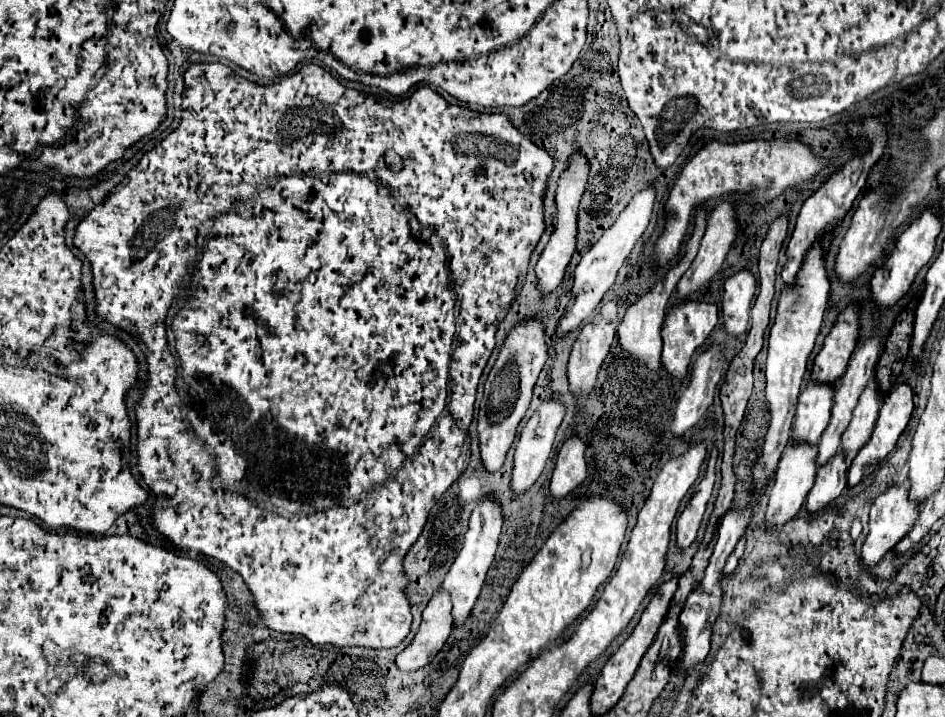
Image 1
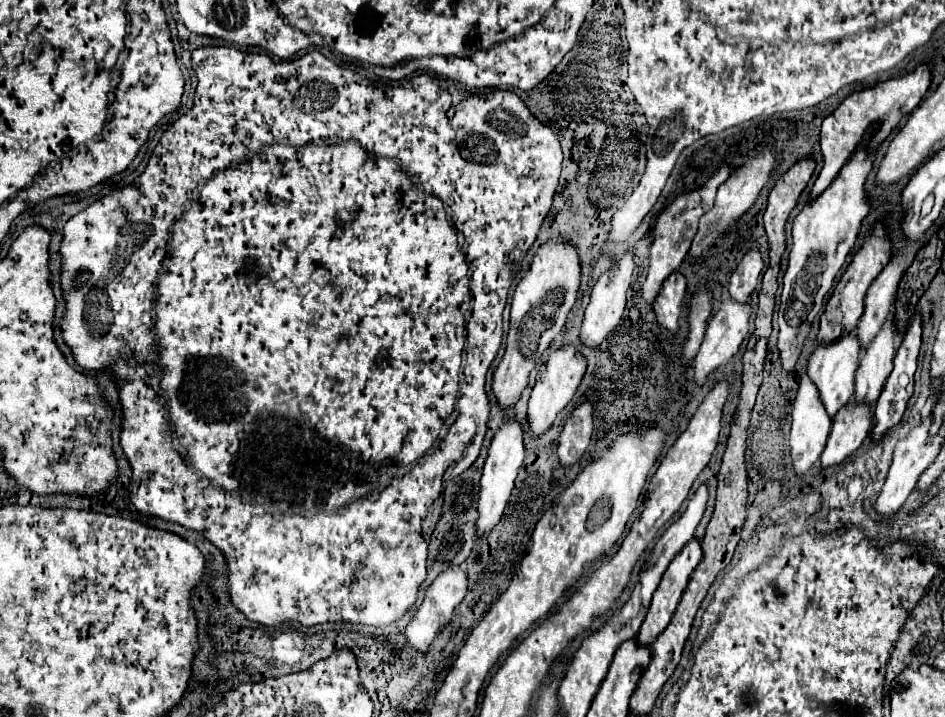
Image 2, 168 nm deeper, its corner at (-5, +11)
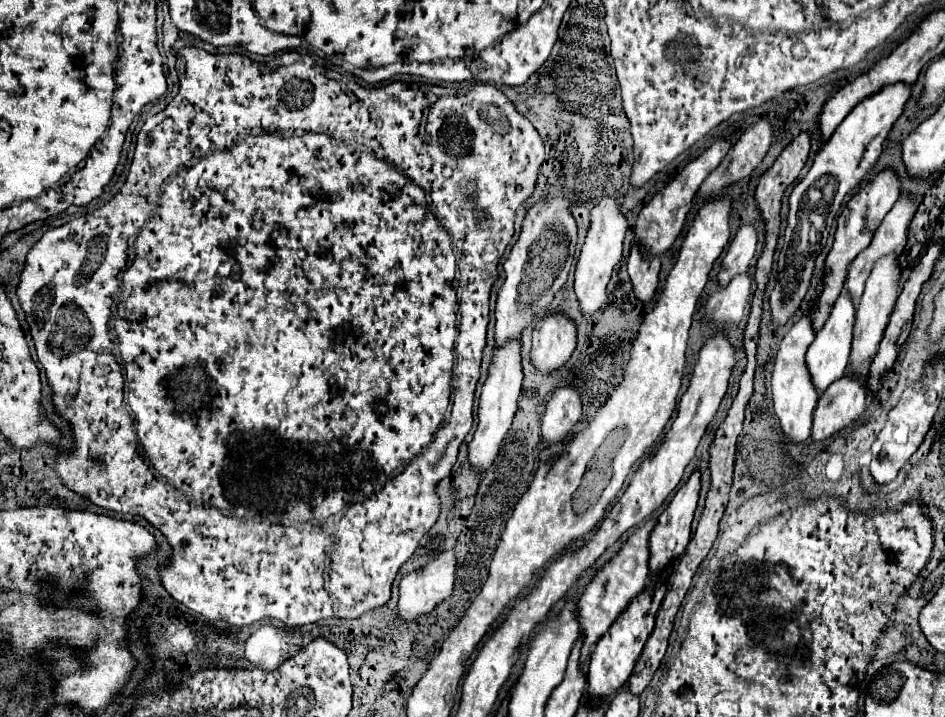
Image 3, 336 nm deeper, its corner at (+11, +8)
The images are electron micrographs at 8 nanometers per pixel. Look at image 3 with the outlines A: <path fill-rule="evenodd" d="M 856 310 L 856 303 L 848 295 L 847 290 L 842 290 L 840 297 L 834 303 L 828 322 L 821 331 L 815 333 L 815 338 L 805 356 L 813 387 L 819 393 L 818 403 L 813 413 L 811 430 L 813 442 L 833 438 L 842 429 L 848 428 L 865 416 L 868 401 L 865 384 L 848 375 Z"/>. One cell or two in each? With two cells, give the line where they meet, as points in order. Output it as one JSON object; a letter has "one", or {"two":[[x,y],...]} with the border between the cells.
{"A":{"two":[[847,375],[842,375],[819,394]]}}

